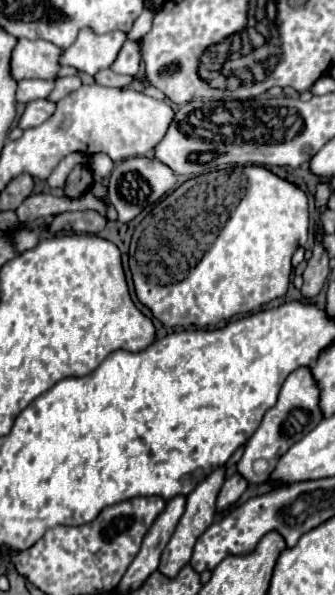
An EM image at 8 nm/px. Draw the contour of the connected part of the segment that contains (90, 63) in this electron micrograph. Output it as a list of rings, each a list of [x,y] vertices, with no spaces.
[[[81,30],[75,44],[63,52],[61,66],[75,66],[81,72],[97,74],[115,62],[125,38],[125,32],[121,30],[101,36],[91,34],[91,30]]]

